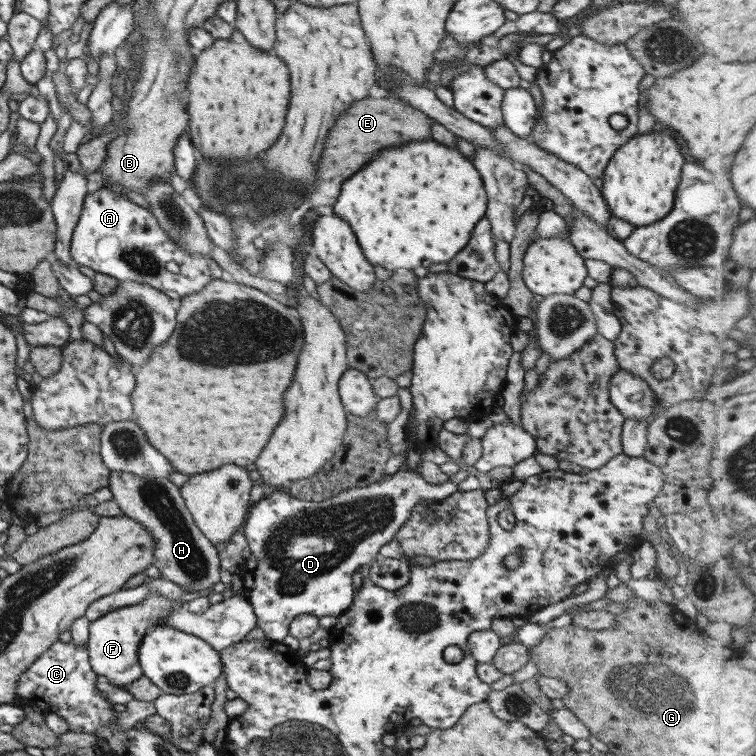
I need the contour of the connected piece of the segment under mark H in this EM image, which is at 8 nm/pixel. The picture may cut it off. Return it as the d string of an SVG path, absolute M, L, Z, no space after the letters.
M111 472L109 485L107 486L112 494L113 500L118 504L120 510L130 518L137 520L146 527L146 530L154 538L155 559L152 566L156 566L164 579L170 579L172 582L179 584L182 588L191 586L190 591L199 592L205 588L213 587L220 581L219 553L215 546L208 540L196 523L193 516L185 505L184 497L179 491L179 487L174 485L171 480L166 478L140 478L128 472Z

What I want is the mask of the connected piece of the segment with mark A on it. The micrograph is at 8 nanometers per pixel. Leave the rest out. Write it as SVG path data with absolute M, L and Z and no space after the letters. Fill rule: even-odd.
M104 187L87 194L82 214L71 238L70 254L75 266L88 266L95 270L97 276L107 274L120 283L136 281L149 284L152 288L165 292L176 305L183 296L201 291L206 284L214 279L220 279L223 274L223 270L212 257L190 254L181 244L173 242L149 209L138 206L127 198L122 198L120 193Z

